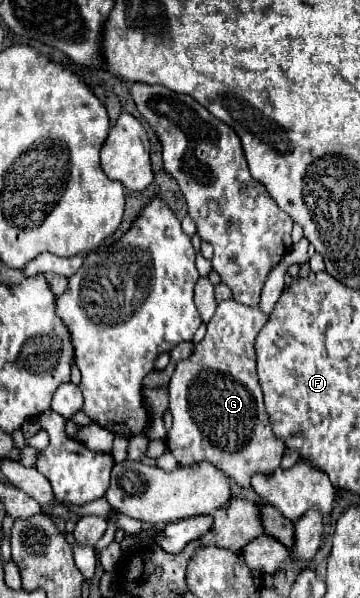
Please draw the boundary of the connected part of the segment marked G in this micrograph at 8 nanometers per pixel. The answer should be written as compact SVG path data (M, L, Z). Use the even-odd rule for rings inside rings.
M235 300L221 302L207 324L205 338L195 344L189 358L177 362L167 388L173 414L173 428L167 434L171 454L183 468L209 462L241 488L251 486L253 474L269 474L279 468L285 454L285 444L269 428L255 370L253 342L265 322L267 314L259 308L245 308Z

